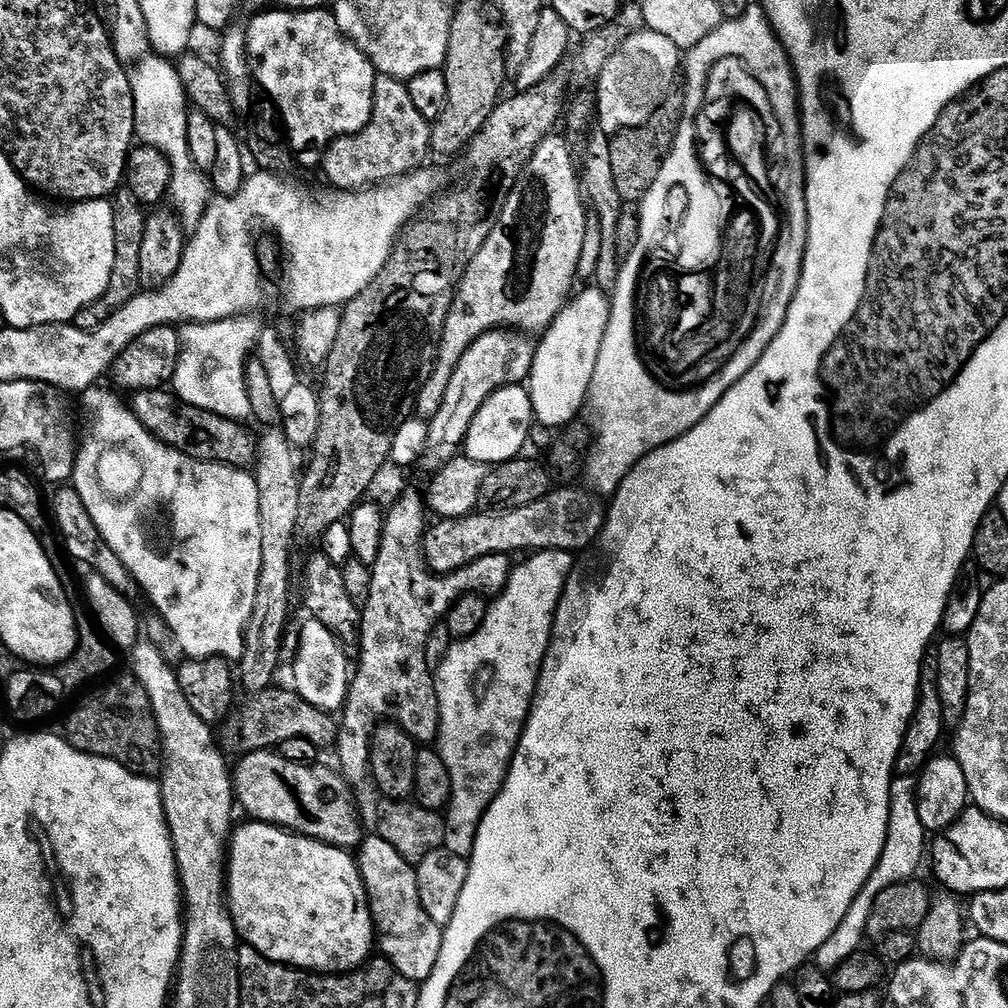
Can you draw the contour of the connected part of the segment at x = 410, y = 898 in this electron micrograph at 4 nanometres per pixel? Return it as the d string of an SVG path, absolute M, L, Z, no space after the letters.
M379 834L365 839L358 849L360 876L368 891L368 902L372 906L375 927L384 937L379 937L378 948L389 962L406 978L423 982L430 978L438 958L442 954L444 928L435 924L426 914L419 894L416 869L394 850L394 846L383 840Z

